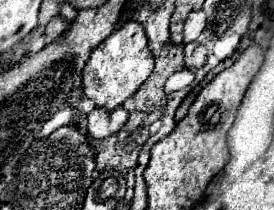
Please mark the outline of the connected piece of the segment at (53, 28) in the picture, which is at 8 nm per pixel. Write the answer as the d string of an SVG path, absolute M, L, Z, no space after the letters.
M60 16L54 18L54 20L50 20L50 24L48 24L48 28L46 28L46 34L44 34L46 44L52 44L52 42L60 40L62 34L66 32L66 28L68 28L68 24L66 24Z

